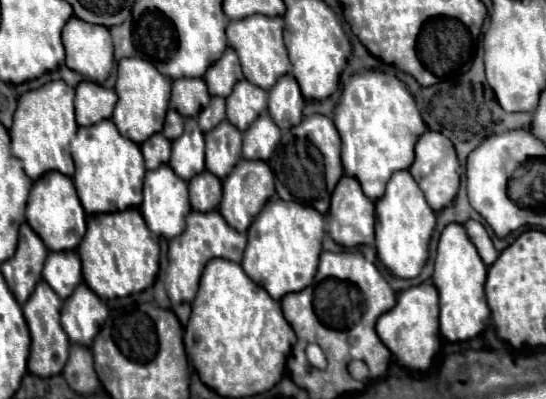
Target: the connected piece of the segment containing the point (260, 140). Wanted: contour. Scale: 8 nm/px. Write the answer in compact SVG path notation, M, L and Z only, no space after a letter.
M263 112L263 116L259 116L259 120L255 120L255 124L251 124L251 128L247 128L247 132L243 134L243 158L267 162L279 140L281 130L271 120L271 116Z

